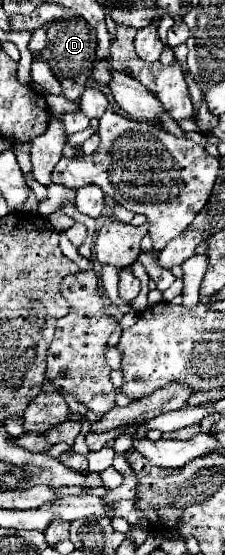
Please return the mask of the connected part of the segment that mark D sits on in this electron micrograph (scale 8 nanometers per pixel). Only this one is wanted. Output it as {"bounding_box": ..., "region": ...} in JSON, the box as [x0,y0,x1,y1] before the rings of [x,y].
{"bounding_box":[33,17,97,101],"region":[[[69,17],[69,19],[57,19],[53,23],[49,23],[47,27],[47,47],[33,53],[37,59],[45,61],[51,71],[55,73],[55,77],[59,79],[61,87],[63,87],[63,95],[71,101],[79,101],[85,83],[93,71],[95,65],[95,55],[97,55],[97,33],[95,29],[85,23],[85,19],[81,17]]]}

